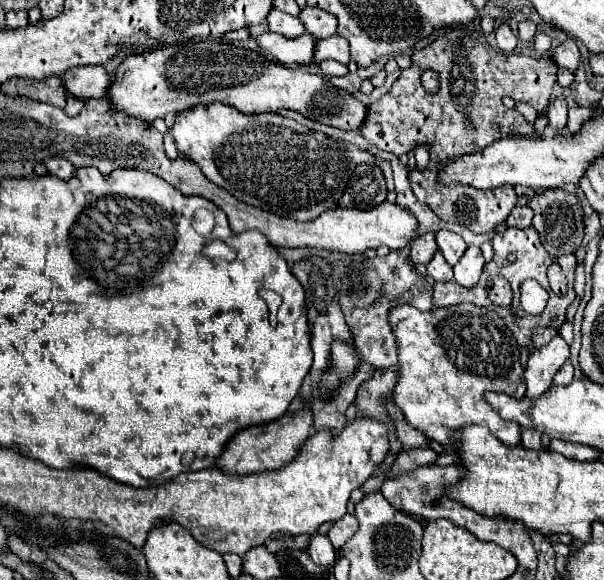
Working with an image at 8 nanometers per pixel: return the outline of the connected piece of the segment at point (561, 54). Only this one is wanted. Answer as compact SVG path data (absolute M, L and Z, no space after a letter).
M567 39L565 43L561 43L555 51L553 51L553 59L559 67L567 67L571 71L575 71L579 67L579 59L581 59L581 53L579 53L579 47L577 47L577 41L575 39Z

